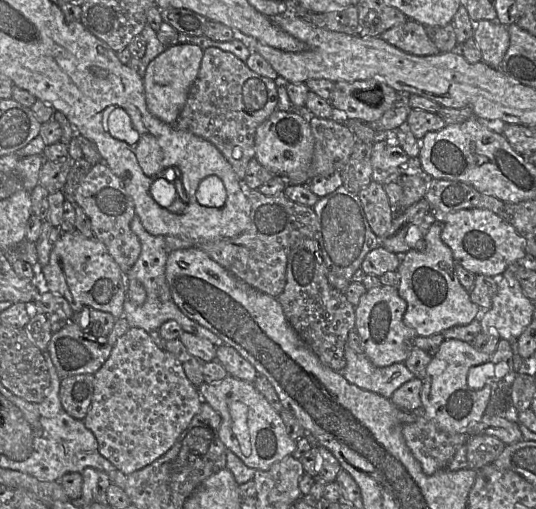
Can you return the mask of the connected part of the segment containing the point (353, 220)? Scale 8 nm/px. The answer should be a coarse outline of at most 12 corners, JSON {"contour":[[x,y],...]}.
{"contour":[[358,195],[319,198],[315,238],[325,275],[344,292],[380,247]]}

